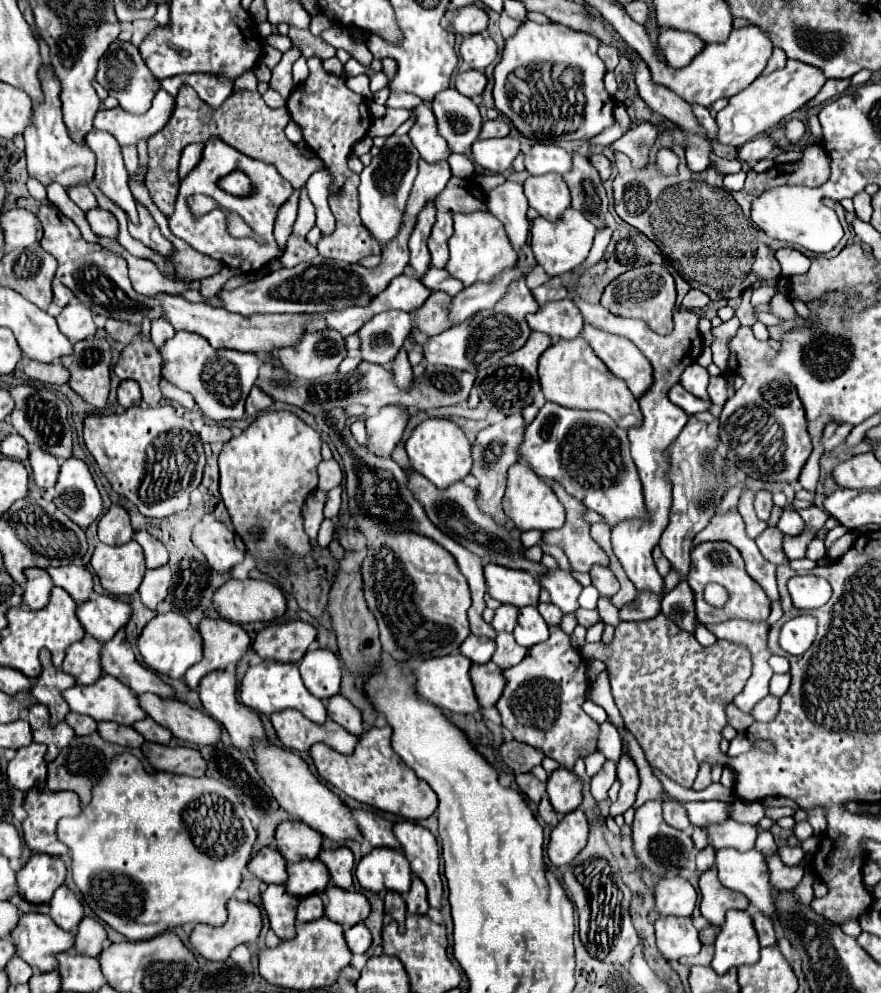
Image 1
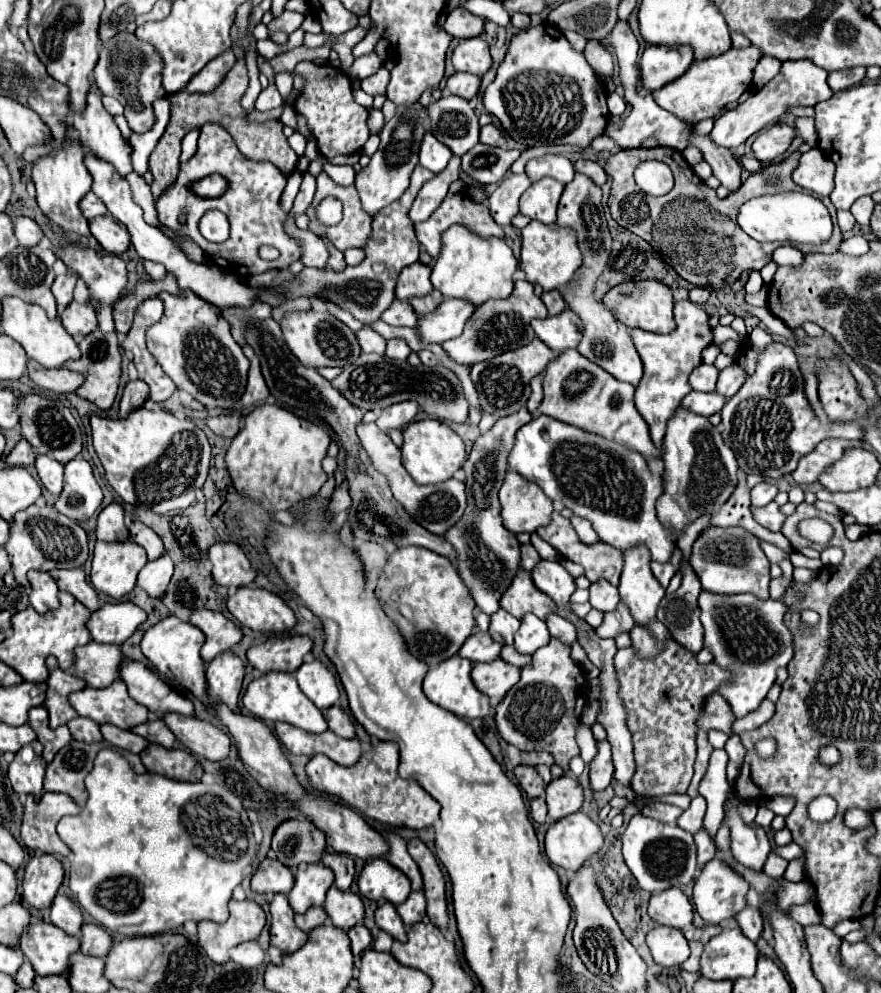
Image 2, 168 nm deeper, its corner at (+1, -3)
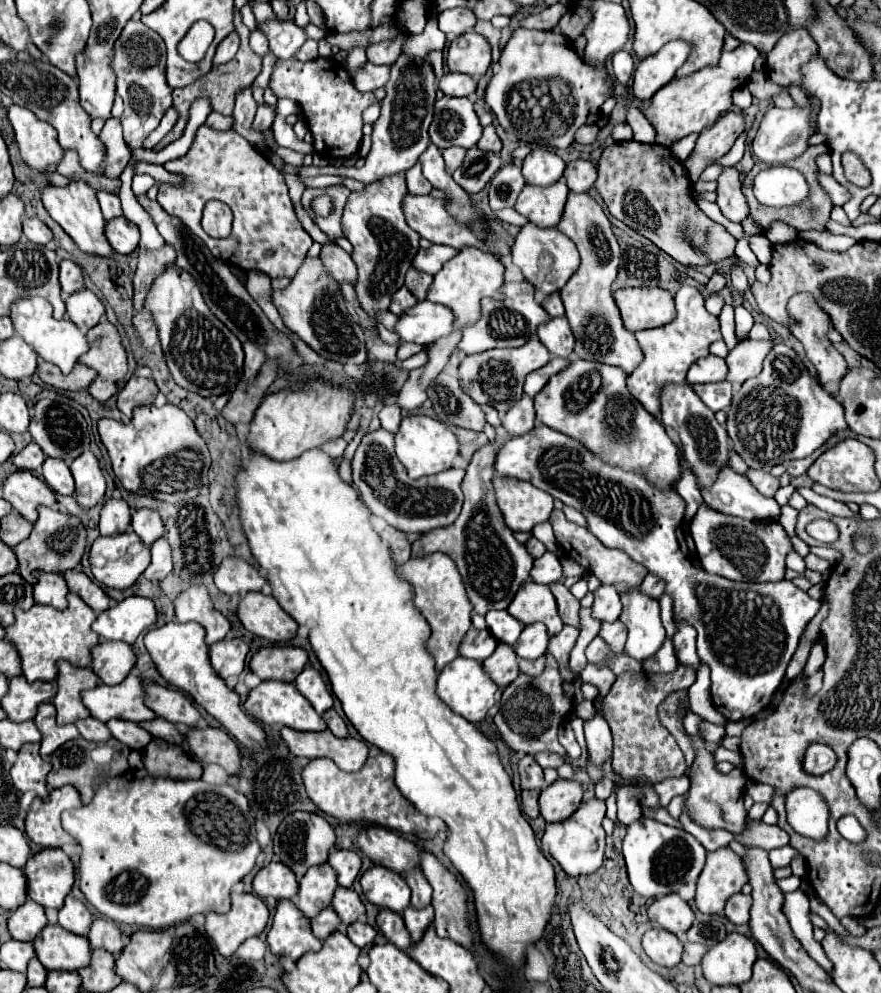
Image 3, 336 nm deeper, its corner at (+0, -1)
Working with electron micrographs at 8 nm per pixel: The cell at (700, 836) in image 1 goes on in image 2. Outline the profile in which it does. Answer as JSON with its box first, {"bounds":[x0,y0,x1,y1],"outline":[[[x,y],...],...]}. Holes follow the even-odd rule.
{"bounds":[678,797,706,835],"outline":[[[702,797],[692,799],[690,807],[682,813],[682,817],[678,819],[678,825],[686,831],[690,831],[692,835],[696,835],[702,829],[702,821],[704,821],[704,811],[706,811],[706,801]]]}

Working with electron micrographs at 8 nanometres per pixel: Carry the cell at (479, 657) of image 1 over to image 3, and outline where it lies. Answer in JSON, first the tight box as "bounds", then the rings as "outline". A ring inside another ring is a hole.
{"bounds":[459,629,497,661],"outline":[[[469,629],[467,637],[463,639],[461,647],[459,647],[459,653],[467,659],[477,659],[477,661],[483,661],[487,659],[497,647],[497,639],[487,631],[479,631],[479,629]]]}

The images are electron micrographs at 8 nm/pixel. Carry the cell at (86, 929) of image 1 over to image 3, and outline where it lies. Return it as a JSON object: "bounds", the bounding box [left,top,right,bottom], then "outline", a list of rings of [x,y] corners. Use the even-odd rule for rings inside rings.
{"bounds":[87,919,125,955],"outline":[[[105,919],[93,921],[87,939],[91,941],[91,949],[103,947],[103,949],[109,949],[109,953],[113,953],[113,955],[119,955],[121,949],[125,947],[121,929],[113,921],[105,921]]]}

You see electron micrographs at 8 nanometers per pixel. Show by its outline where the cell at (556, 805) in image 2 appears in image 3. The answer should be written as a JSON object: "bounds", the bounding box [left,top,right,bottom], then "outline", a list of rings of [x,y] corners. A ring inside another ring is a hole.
{"bounds":[539,779,583,823],"outline":[[[557,779],[553,785],[541,791],[539,805],[541,805],[543,819],[547,823],[565,821],[579,809],[581,797],[583,797],[583,789],[577,781]]]}

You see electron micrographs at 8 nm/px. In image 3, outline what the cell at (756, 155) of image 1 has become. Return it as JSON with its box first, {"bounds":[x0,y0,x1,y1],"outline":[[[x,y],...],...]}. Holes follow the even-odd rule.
{"bounds":[751,105,815,165],"outline":[[[795,105],[793,109],[771,107],[763,115],[759,131],[751,143],[755,159],[763,161],[767,165],[779,165],[779,163],[785,163],[785,161],[791,161],[791,159],[803,155],[809,147],[809,137],[815,133],[813,123],[811,123],[811,115],[813,115],[813,105],[809,105],[807,109],[803,109],[799,105]]]}

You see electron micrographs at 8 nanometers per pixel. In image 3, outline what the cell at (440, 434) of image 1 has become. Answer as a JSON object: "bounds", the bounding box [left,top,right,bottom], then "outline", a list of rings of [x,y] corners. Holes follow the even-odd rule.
{"bounds":[395,415,459,479],"outline":[[[407,415],[403,417],[399,431],[395,433],[395,451],[399,461],[409,471],[409,477],[421,479],[425,475],[435,475],[451,469],[453,459],[459,451],[459,443],[451,429],[439,419],[431,419],[427,415]]]}

